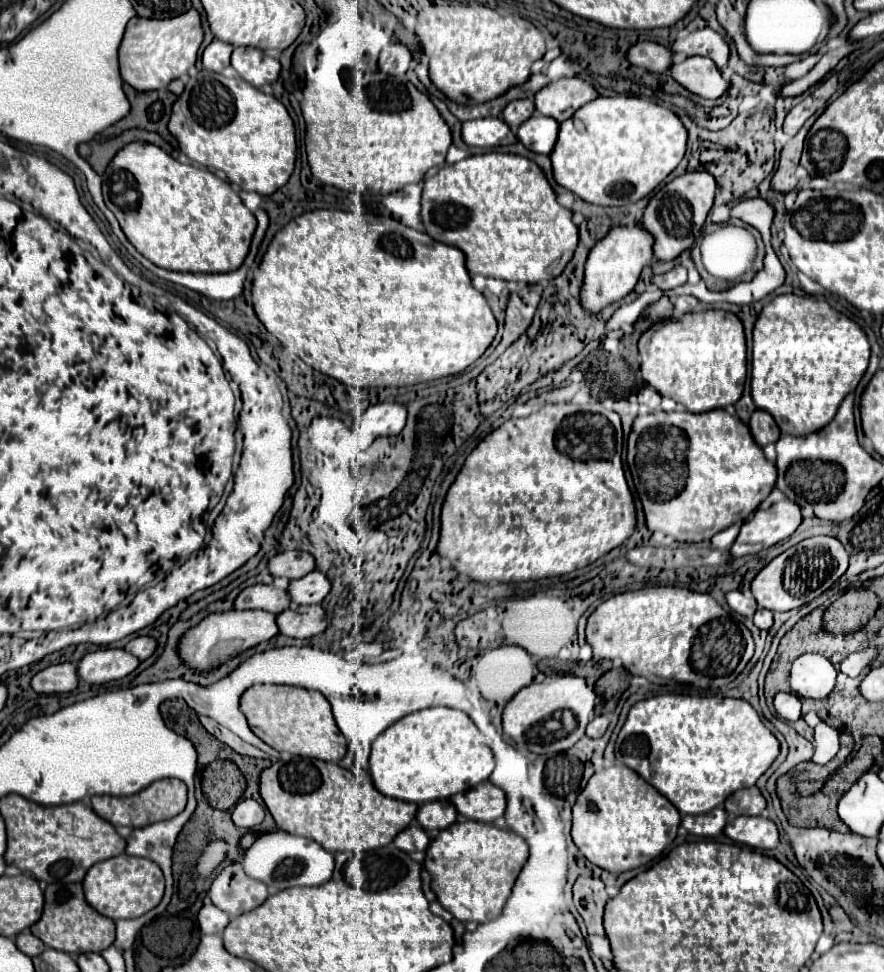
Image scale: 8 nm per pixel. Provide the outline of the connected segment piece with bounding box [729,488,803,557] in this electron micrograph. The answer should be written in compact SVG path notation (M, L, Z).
M774 488L769 496L759 505L759 508L753 513L753 519L747 519L735 539L735 543L731 545L729 553L733 557L743 557L743 555L755 555L763 549L773 547L775 543L787 539L789 535L795 533L795 529L801 525L801 507L795 505L793 501L789 501L783 492Z

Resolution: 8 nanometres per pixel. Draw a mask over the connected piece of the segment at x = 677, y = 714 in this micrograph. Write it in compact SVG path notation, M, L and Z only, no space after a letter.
M665 693L651 699L637 701L627 715L625 725L617 737L617 757L663 797L667 797L679 813L701 815L717 805L723 805L729 793L753 787L755 781L779 755L779 741L759 721L757 711L742 698L719 697L716 694L694 695Z

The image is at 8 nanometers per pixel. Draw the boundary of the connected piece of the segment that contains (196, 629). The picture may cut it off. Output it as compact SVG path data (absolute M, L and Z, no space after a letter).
M229 609L229 611L219 611L219 613L209 613L207 617L203 617L197 625L189 627L179 643L177 643L177 655L183 663L183 667L191 669L193 673L209 673L207 667L207 651L219 643L219 641L229 641L229 639L241 639L243 641L243 649L247 651L263 641L269 641L271 637L275 637L277 631L277 623L275 617L271 613L259 611L259 609L247 609L247 611L237 611L237 609Z

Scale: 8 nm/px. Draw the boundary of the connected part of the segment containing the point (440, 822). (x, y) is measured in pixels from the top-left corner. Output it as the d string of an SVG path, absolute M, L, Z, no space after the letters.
M447 799L447 801L431 801L431 803L425 803L417 809L417 823L423 827L423 829L447 829L451 823L455 823L455 817L457 817L457 811L455 811L455 805Z

